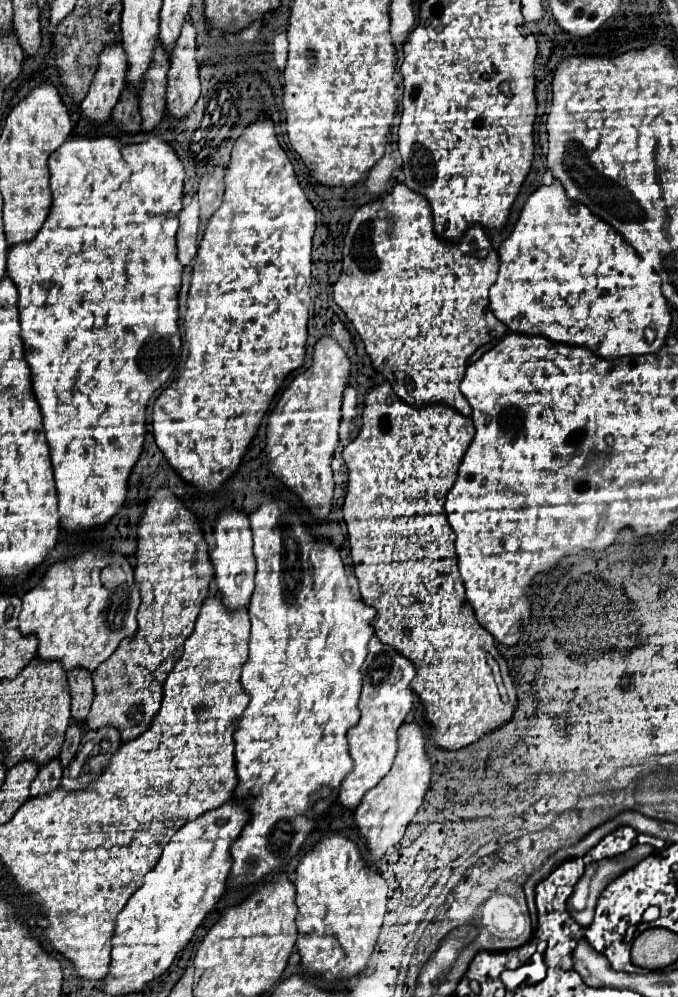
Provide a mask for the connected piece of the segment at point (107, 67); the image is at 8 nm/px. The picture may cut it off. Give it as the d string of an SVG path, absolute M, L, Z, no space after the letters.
M122 43L106 45L98 57L98 69L94 73L88 95L80 103L82 115L94 123L104 123L116 105L126 77L126 53Z

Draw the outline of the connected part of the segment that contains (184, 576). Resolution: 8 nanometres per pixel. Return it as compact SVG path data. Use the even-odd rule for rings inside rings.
M158 489L156 495L148 499L138 523L134 569L134 579L142 595L138 631L136 635L122 639L114 655L92 673L94 703L86 719L90 729L112 725L120 731L122 741L130 741L148 729L152 717L160 709L162 685L176 659L182 655L186 637L194 631L212 577L214 567L198 517L170 489Z

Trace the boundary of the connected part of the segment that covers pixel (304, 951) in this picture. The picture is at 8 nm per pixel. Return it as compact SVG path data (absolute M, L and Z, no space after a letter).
M326 833L302 855L296 867L296 925L302 965L326 981L348 979L362 969L374 951L388 901L388 883L362 859L354 841L342 833Z

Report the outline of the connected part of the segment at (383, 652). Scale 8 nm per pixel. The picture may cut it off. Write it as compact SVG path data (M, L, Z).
M376 635L370 639L368 657L362 665L362 677L364 687L358 703L362 717L358 725L348 731L348 747L354 769L350 771L350 775L344 777L340 787L340 803L348 809L356 809L366 791L378 785L378 781L390 771L398 751L398 727L404 723L414 703L414 691L410 687L410 681L414 677L414 665L394 647L380 643Z

